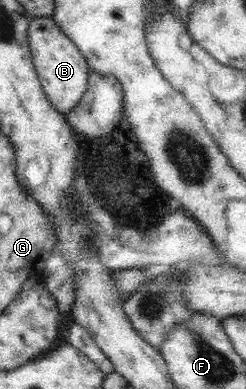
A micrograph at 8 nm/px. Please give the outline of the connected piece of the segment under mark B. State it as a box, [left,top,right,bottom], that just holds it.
[28,17,92,114]

